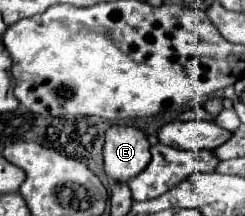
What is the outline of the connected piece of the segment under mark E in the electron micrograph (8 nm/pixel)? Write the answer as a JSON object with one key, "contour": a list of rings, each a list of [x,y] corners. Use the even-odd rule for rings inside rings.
{"contour":[[[114,124],[104,134],[104,168],[112,182],[128,182],[150,162],[150,142],[144,130]]]}

